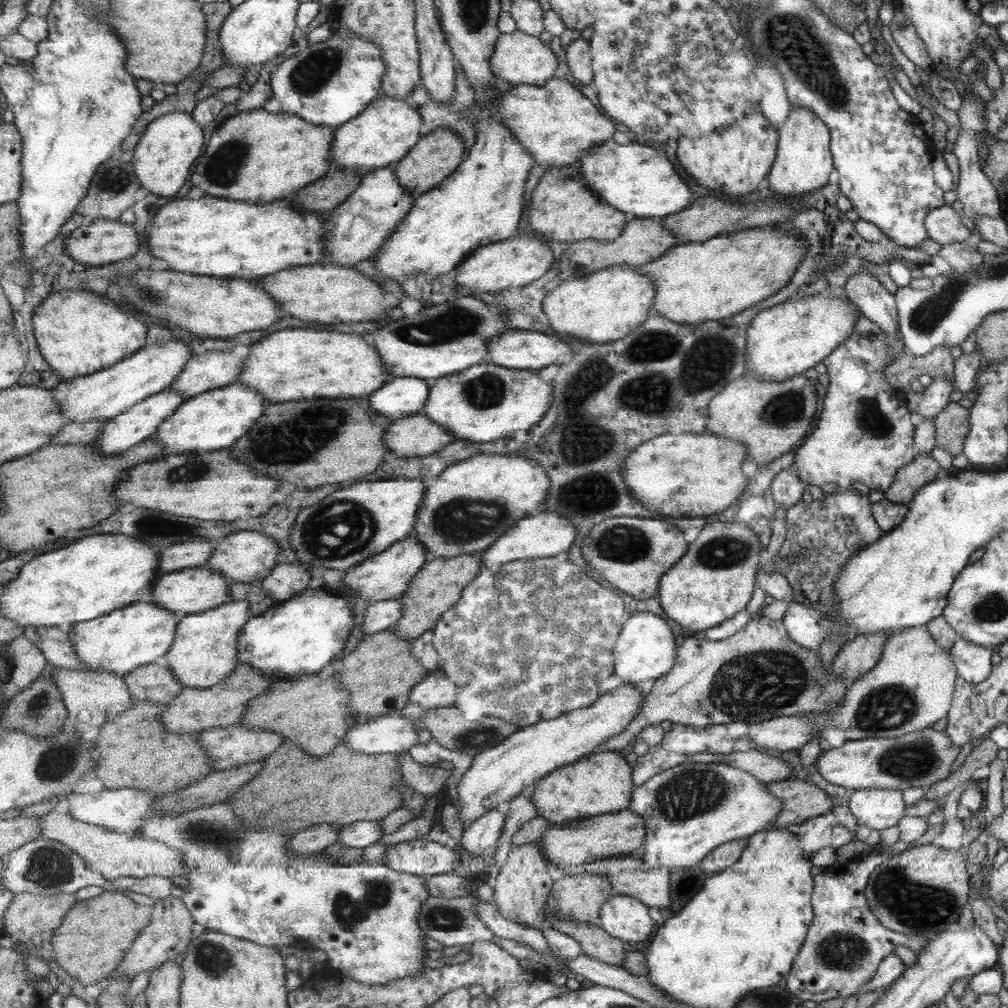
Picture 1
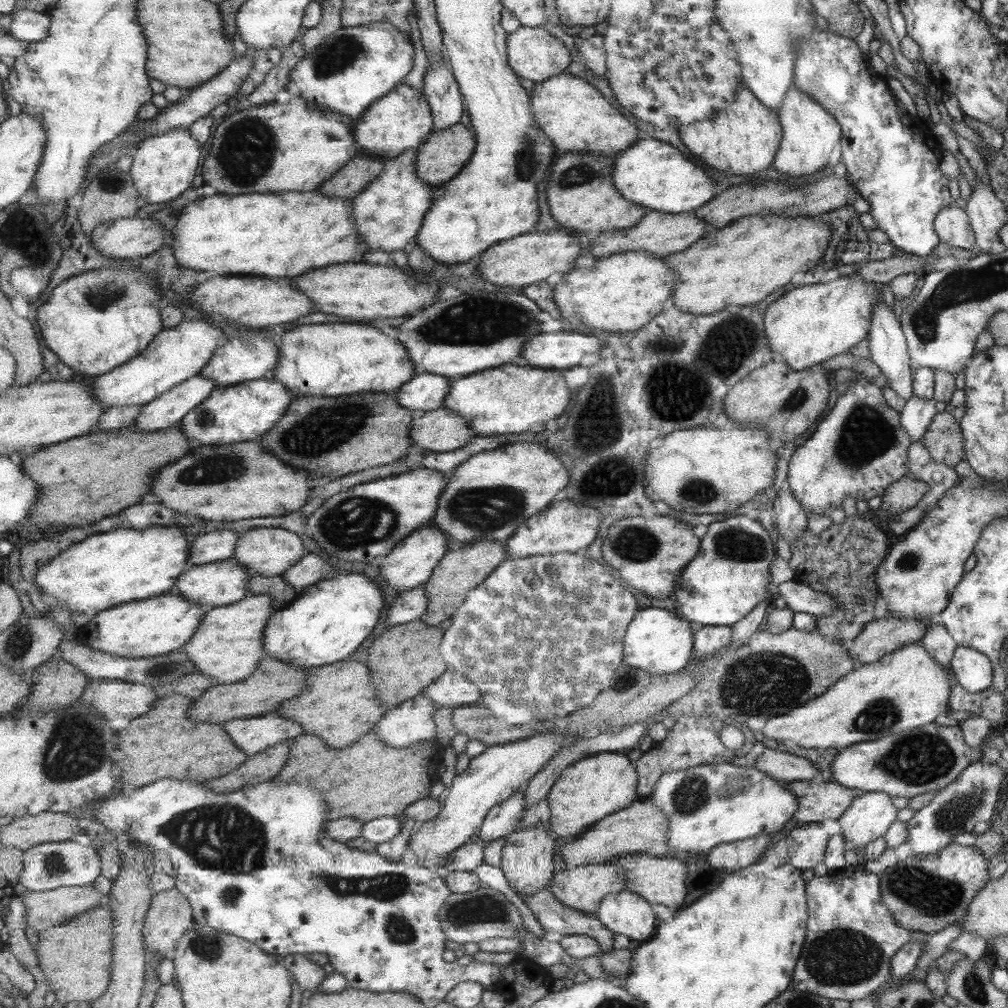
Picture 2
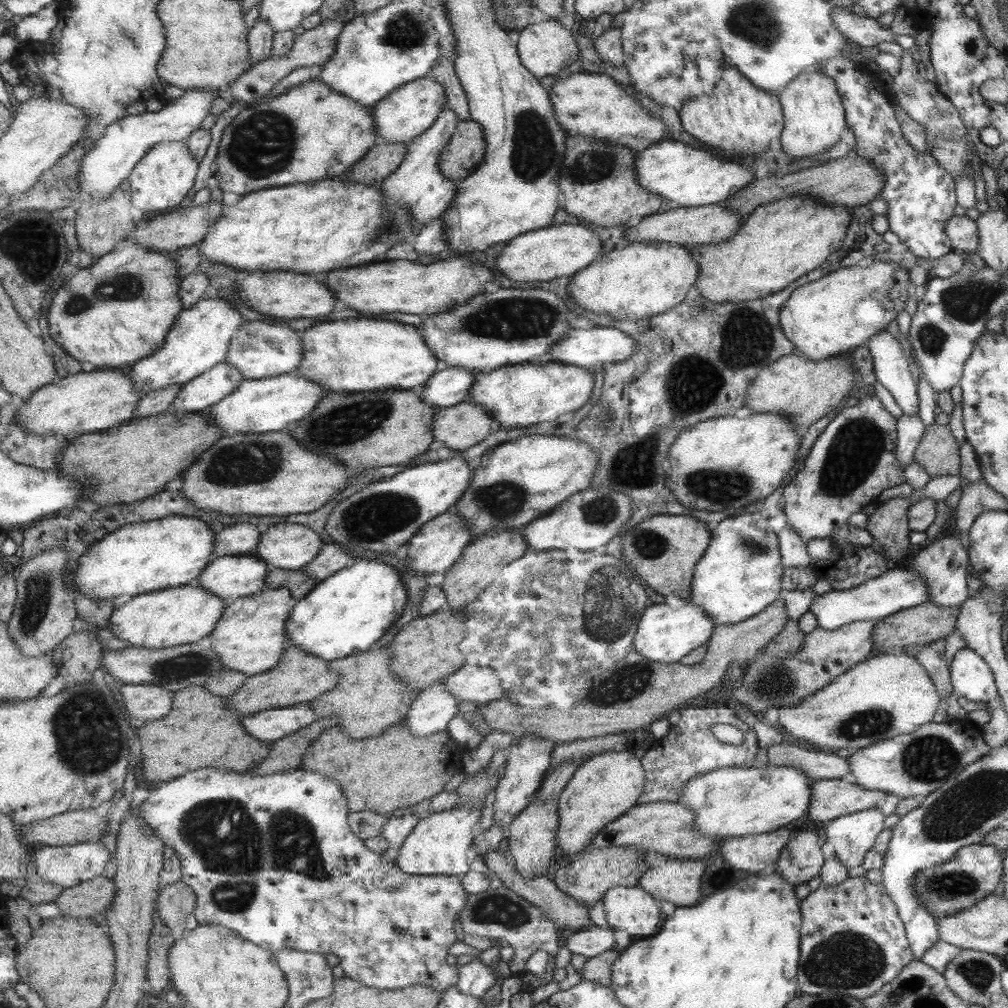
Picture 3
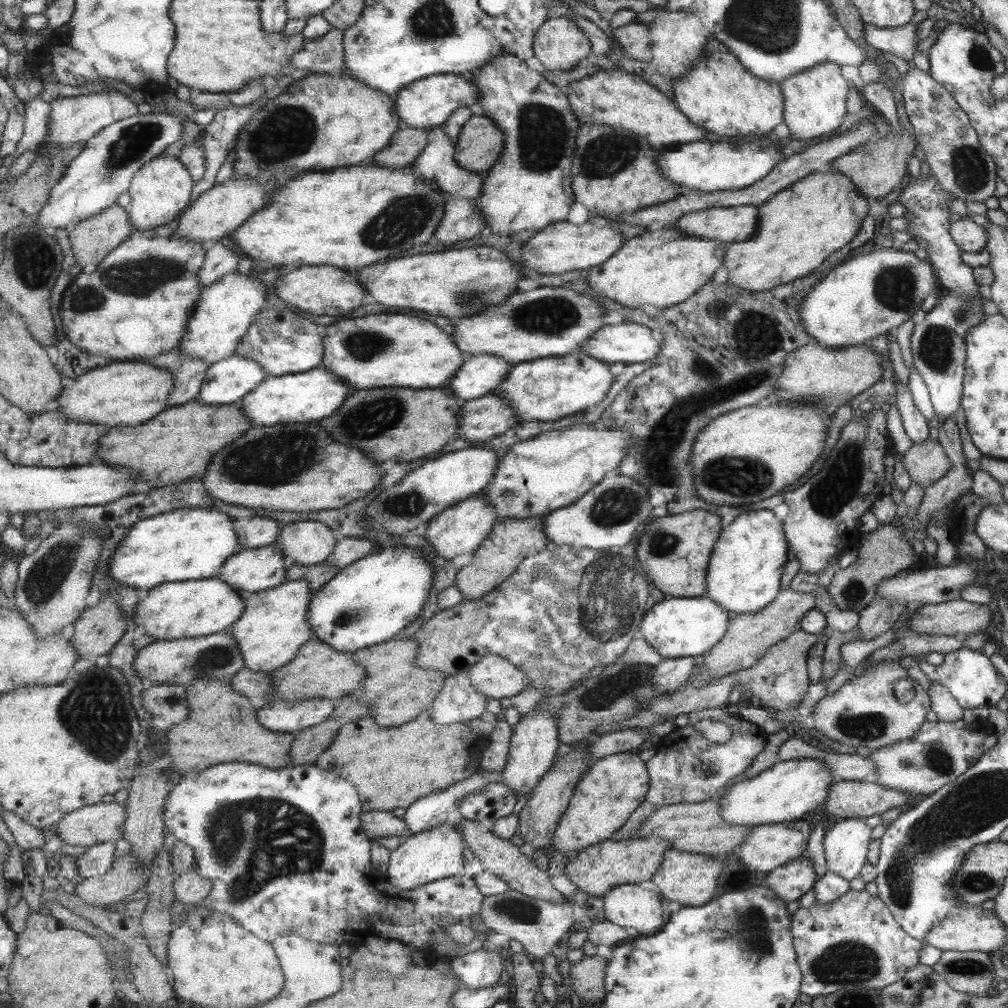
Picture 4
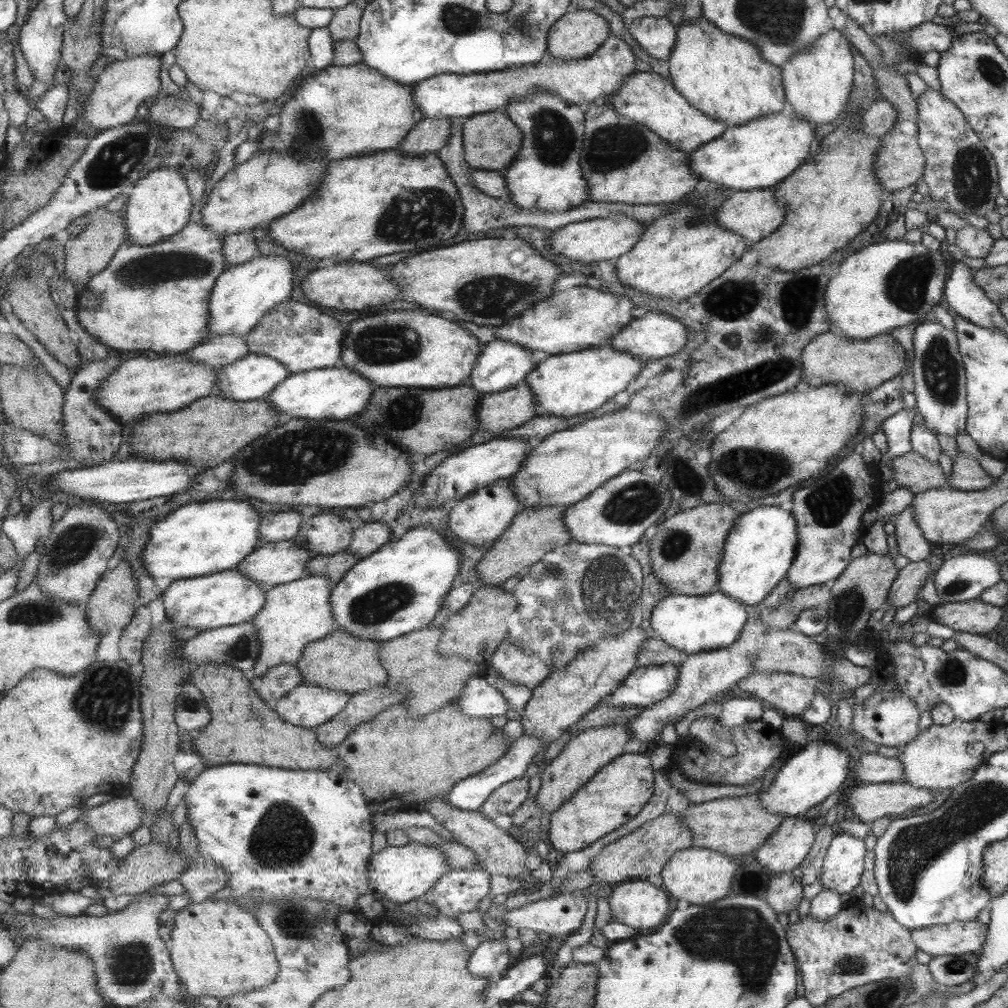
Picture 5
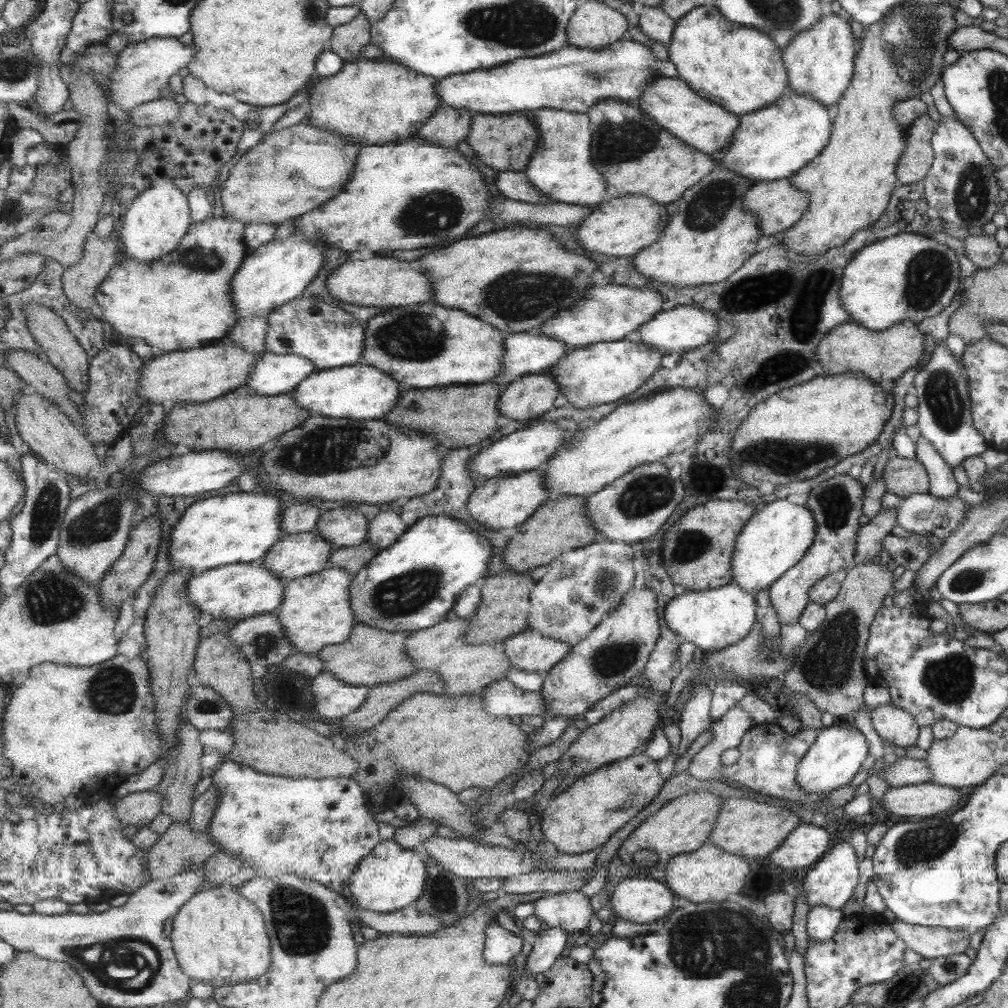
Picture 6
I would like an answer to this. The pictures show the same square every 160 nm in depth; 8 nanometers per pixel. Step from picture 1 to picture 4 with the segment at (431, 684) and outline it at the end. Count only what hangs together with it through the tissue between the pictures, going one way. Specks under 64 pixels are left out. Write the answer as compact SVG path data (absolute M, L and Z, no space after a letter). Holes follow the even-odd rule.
M487 654L468 673L471 685L488 698L511 698L529 686L525 673L506 657Z

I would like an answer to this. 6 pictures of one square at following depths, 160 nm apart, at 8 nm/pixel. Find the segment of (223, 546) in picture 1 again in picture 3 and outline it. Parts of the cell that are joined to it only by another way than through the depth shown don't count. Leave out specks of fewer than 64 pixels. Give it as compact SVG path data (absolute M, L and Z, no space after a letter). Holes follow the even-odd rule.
M301 524L270 526L262 532L258 548L253 552L272 568L299 570L309 564L325 545L319 533Z

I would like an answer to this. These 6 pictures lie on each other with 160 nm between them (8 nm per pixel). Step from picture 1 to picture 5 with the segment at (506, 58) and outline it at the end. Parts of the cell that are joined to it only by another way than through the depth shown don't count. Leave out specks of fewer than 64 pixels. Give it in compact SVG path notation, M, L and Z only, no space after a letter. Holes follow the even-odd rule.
M579 9L561 16L549 34L549 51L557 60L581 60L592 55L610 34L603 16Z

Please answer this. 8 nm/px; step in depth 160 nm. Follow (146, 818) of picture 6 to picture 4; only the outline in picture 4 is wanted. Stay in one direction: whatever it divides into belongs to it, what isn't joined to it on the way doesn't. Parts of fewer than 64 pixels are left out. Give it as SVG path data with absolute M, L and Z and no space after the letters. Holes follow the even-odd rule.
M100 802L70 812L54 829L67 845L92 847L122 838L127 815L126 805Z

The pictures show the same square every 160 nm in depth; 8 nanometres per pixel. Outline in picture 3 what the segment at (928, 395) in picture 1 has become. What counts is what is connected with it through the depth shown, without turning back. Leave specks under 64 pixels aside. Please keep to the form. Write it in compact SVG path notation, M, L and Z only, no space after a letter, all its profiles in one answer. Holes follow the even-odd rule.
M917 414L911 416L899 416L897 418L897 450L894 452L901 467L906 467L913 462L914 450L918 447L919 441L926 426L921 422Z

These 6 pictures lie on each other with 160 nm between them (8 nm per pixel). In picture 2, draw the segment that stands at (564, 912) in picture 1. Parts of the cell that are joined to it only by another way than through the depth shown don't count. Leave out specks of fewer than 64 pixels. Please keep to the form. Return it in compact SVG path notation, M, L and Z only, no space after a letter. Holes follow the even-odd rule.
M617 861L579 867L559 866L549 890L564 905L578 909L579 912L587 915L592 915L592 912L597 910L604 896L622 892L626 888L625 878L625 869Z

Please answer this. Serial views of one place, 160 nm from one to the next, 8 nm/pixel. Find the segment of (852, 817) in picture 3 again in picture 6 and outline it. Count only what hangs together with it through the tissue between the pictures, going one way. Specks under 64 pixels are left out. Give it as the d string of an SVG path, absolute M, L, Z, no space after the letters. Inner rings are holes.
M839 842L825 856L819 858L818 863L811 870L806 870L803 886L803 898L808 907L828 906L832 909L840 909L857 884L857 854L847 842Z

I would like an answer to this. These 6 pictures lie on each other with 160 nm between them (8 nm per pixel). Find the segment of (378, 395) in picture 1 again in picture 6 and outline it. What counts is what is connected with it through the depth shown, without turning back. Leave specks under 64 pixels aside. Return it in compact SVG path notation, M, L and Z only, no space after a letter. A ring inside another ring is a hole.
M537 332L509 335L505 345L504 369L496 376L498 384L510 384L526 374L547 371L569 350L562 342Z

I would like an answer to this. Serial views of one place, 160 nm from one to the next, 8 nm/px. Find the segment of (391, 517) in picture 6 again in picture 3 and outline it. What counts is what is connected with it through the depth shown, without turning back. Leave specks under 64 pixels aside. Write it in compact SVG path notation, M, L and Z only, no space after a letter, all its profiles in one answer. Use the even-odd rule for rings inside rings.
M335 542L322 546L321 552L305 567L302 572L314 578L317 582L323 582L326 578L333 576L336 572L342 571L351 559L347 554L351 550L343 550L335 546Z

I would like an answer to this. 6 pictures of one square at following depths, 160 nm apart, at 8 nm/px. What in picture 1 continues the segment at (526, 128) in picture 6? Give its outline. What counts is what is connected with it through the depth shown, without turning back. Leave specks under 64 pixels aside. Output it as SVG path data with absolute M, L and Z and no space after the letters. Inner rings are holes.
M438 128L433 132L424 133L421 142L413 147L410 155L395 164L395 172L403 189L407 189L407 193L413 193L415 198L419 198L441 185L446 178L457 171L464 162L463 158L465 158L463 140L450 129Z

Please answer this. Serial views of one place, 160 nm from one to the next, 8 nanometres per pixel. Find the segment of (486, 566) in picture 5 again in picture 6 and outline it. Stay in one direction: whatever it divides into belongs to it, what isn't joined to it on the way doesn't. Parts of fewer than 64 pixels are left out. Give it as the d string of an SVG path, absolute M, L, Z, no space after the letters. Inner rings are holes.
M570 494L549 498L525 523L515 528L504 552L504 564L515 572L527 573L537 566L550 565L562 552L579 548L600 539L597 528L586 512L586 500Z

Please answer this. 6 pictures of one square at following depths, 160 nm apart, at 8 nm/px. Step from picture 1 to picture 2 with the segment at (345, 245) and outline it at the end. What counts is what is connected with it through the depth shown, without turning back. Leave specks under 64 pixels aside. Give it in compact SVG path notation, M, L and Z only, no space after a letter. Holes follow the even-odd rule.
M411 149L398 158L389 159L385 168L360 196L350 210L358 225L358 238L368 252L404 250L421 231L426 214L434 204L435 190L418 177L419 150Z

